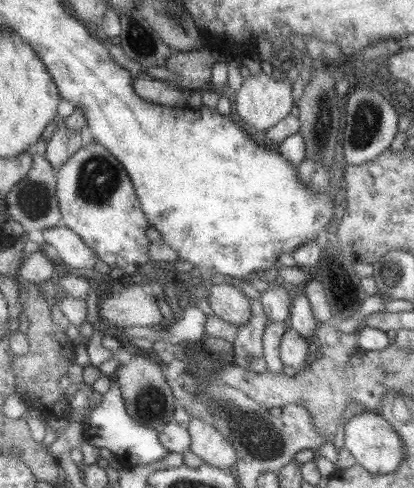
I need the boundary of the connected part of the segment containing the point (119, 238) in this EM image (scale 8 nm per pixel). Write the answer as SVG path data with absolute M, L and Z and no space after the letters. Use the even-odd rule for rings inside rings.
M91 140L69 158L57 173L62 223L78 232L87 247L95 251L98 260L111 269L119 268L130 276L139 273L150 259L151 242L145 236L150 222L122 163L103 145Z

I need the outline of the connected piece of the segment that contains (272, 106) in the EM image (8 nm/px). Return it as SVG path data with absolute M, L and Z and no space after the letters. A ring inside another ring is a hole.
M262 71L243 80L235 95L237 116L255 130L266 131L267 128L277 124L291 112L294 104L291 99L291 82L280 76L267 76Z

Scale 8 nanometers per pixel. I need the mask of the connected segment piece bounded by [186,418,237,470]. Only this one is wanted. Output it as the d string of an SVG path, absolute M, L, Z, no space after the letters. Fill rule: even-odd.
M190 418L186 430L190 434L191 452L199 456L203 463L225 470L235 464L237 455L231 443L211 424Z

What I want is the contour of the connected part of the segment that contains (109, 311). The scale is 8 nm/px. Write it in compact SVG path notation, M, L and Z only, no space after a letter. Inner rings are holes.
M131 284L119 294L104 295L98 302L98 315L117 329L126 327L151 327L164 324L157 308L156 298L139 286Z

